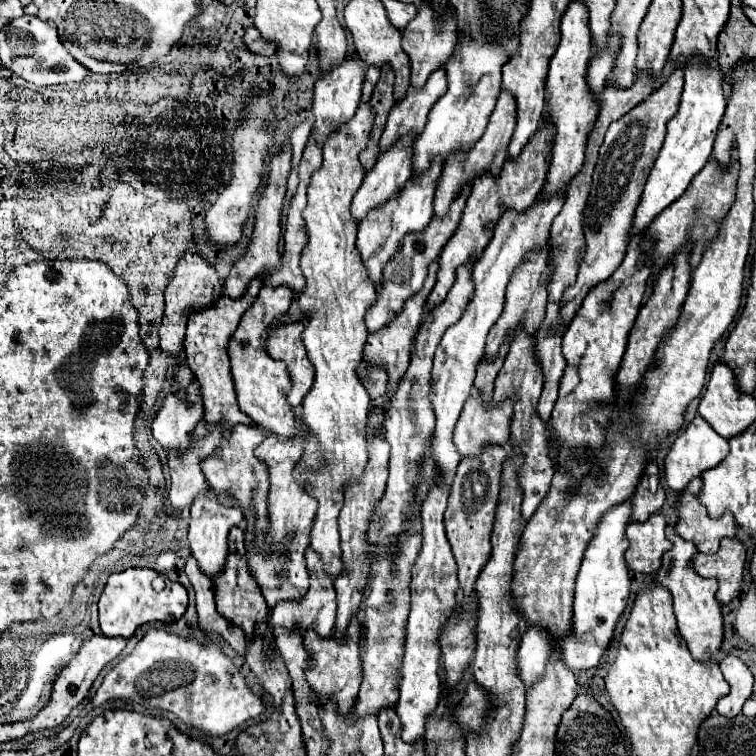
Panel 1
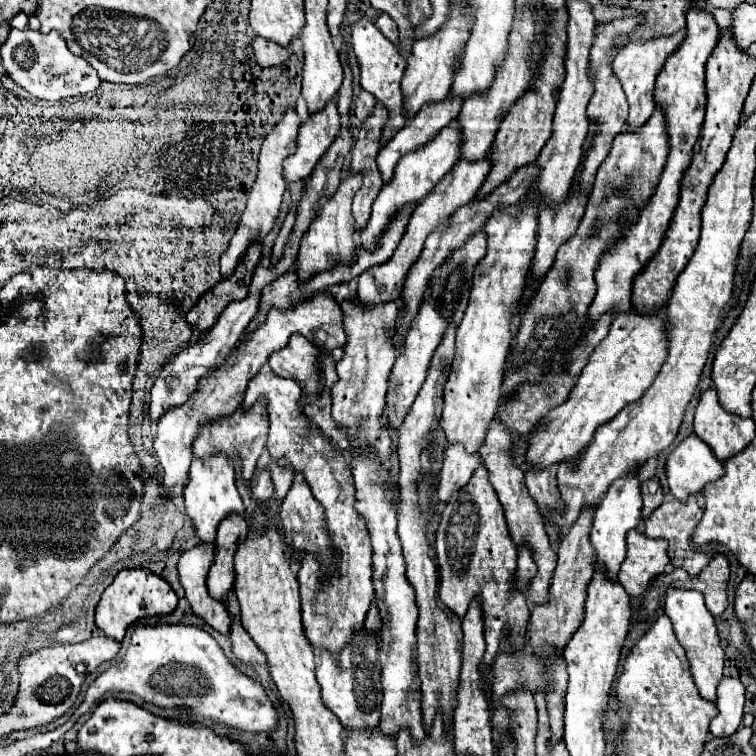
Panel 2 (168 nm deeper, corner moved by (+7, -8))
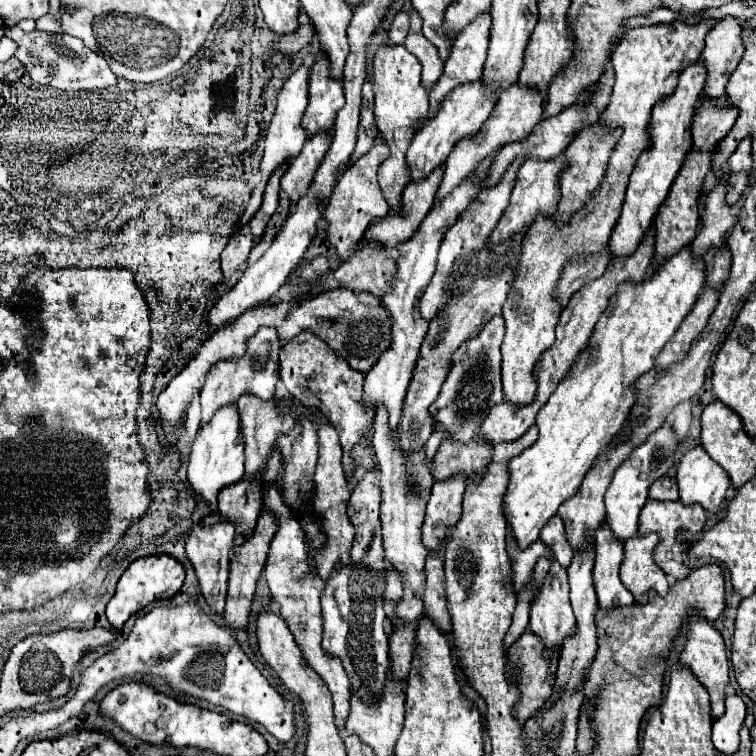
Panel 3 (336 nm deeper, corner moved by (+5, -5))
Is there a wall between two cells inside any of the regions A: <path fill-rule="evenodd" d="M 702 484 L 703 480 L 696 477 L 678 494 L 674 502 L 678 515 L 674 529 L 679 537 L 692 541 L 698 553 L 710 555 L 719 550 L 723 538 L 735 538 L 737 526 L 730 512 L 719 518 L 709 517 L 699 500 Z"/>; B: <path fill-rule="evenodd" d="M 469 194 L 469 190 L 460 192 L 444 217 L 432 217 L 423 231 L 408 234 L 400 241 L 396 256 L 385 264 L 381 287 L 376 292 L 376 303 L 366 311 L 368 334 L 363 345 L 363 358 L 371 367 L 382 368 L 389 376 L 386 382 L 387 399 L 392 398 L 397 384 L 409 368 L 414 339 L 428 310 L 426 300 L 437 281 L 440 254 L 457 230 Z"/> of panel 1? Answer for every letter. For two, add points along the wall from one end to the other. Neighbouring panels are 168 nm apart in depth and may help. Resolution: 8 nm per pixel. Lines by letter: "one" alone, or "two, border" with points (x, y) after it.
A: one
B: two, border (438, 260), (428, 266), (422, 286), (403, 304), (395, 318), (378, 331), (368, 332)

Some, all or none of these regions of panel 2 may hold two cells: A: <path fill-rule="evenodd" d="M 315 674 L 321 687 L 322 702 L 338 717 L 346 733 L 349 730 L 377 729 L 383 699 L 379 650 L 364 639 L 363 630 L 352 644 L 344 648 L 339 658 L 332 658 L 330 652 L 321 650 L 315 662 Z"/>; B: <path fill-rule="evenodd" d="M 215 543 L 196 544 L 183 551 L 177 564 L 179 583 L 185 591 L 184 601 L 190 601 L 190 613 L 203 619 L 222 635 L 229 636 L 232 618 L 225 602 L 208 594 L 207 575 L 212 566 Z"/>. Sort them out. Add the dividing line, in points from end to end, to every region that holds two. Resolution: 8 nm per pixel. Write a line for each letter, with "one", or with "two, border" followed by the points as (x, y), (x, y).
A: one
B: one

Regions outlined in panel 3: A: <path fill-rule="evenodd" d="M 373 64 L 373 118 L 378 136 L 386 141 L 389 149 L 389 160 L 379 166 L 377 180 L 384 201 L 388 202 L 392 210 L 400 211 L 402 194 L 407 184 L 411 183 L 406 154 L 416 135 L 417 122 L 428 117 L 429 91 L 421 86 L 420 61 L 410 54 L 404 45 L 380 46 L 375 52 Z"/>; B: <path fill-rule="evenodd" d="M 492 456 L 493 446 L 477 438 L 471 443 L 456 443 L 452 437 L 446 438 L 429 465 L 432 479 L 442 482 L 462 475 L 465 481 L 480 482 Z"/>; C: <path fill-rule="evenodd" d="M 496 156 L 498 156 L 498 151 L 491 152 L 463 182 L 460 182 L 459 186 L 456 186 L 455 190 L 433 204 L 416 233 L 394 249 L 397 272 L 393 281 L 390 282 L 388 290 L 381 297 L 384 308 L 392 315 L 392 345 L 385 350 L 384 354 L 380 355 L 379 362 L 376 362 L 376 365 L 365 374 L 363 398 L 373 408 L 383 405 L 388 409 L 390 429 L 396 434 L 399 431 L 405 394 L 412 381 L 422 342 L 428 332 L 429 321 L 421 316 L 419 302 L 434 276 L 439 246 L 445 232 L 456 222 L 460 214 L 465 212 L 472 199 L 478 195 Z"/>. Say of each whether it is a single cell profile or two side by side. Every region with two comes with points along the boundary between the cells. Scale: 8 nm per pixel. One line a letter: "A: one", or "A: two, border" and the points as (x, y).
A: one
B: one
C: one

